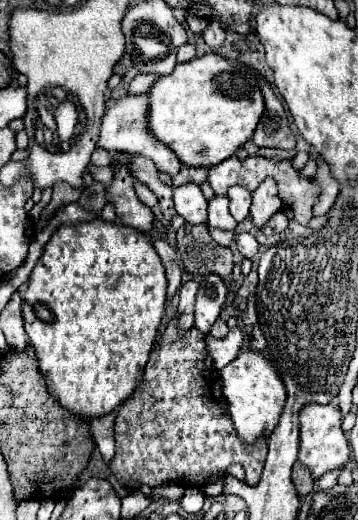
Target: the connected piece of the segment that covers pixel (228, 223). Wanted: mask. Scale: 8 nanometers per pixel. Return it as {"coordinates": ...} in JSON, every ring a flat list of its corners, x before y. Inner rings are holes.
{"coordinates":[[214,196,208,202,208,226,222,228,222,230,234,230,236,220,228,212,228,198,226,196]]}

